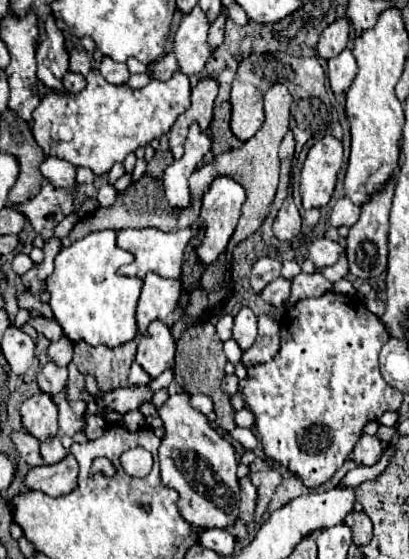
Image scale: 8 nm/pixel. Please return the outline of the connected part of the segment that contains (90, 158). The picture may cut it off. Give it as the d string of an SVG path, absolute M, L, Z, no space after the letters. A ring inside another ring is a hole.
M91 69L87 87L81 93L57 95L51 91L41 99L33 111L31 133L45 155L67 159L77 167L87 167L95 175L103 175L115 163L125 161L129 153L167 133L175 119L189 109L189 95L191 85L181 71L175 71L169 81L151 79L147 87L131 89L129 85L111 85L99 69Z

